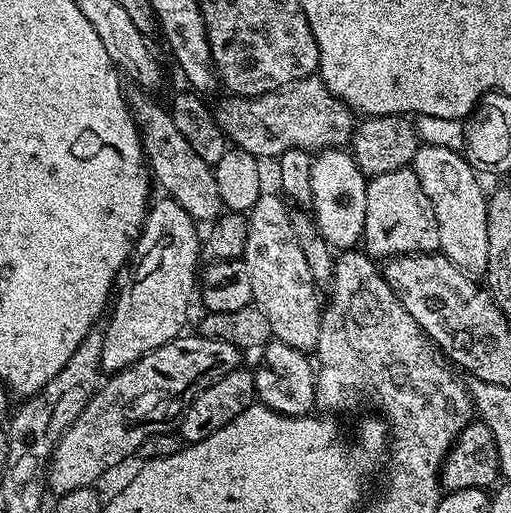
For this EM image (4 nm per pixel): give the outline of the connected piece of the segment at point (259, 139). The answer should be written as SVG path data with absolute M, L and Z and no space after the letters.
M319 74L300 79L291 87L271 91L268 95L227 98L214 107L216 124L223 129L224 138L229 144L264 161L275 160L286 153L286 149L295 147L309 153L343 148L351 140L354 130L352 108L330 93Z

